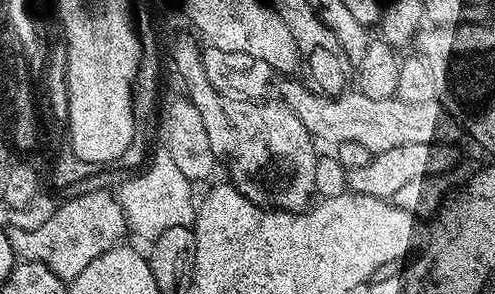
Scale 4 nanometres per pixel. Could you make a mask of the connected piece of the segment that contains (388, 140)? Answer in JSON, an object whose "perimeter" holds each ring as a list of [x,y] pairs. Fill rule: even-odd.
{"perimeter":[[[285,78],[281,84],[280,99],[307,126],[314,141],[321,140],[329,146],[336,146],[339,142],[359,142],[359,146],[367,146],[369,152],[386,152],[395,146],[411,146],[415,142],[435,144],[438,142],[456,141],[457,135],[462,135],[463,129],[458,121],[442,106],[440,99],[427,102],[403,102],[396,98],[367,98],[367,94],[356,90],[346,90],[340,96],[323,96],[312,87],[304,88],[296,84],[293,78]]]}

